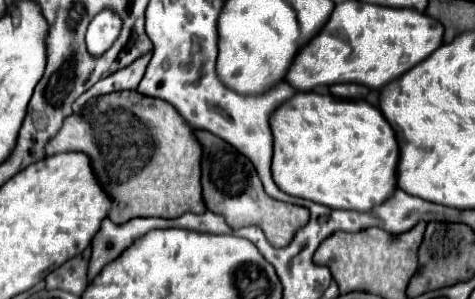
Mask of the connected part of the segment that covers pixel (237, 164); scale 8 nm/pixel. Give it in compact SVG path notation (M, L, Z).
M197 131L197 139L203 145L203 201L209 211L223 215L227 225L237 231L241 227L249 225L259 225L267 237L267 241L275 247L285 247L291 243L295 233L307 225L309 221L309 211L299 205L291 203L281 203L271 199L265 191L263 185L255 173L255 167L251 161L243 155L239 155L229 143L223 139L215 137L209 131Z

